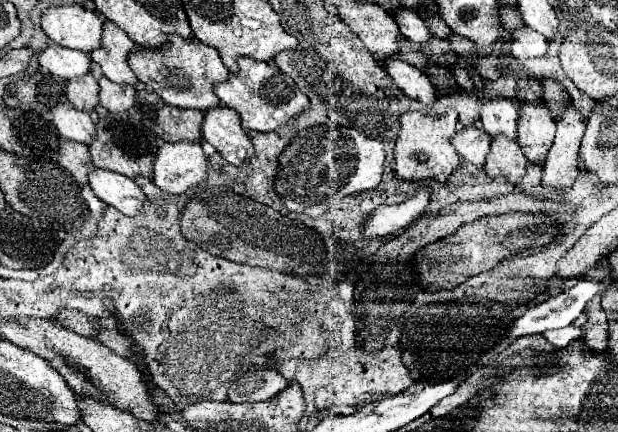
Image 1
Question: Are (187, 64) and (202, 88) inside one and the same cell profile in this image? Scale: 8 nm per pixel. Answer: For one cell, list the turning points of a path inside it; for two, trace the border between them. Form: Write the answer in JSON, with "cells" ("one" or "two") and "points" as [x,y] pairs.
{"cells":"one","points":[[194,75]]}

